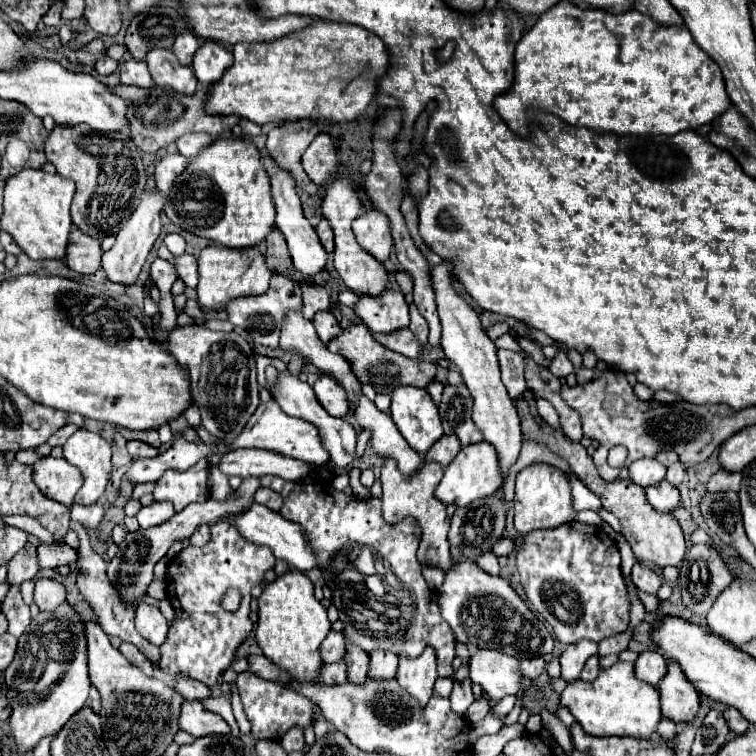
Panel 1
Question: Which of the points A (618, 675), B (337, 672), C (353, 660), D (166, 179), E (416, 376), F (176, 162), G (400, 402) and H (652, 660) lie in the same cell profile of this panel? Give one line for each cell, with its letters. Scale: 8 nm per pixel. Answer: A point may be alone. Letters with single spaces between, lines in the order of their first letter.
A
B
C
D F
E
G
H

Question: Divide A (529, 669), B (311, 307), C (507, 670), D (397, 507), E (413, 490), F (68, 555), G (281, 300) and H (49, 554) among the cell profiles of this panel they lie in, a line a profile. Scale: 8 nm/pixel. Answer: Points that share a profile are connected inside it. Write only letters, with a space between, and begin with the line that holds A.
A
B
C
D E
F H
G

